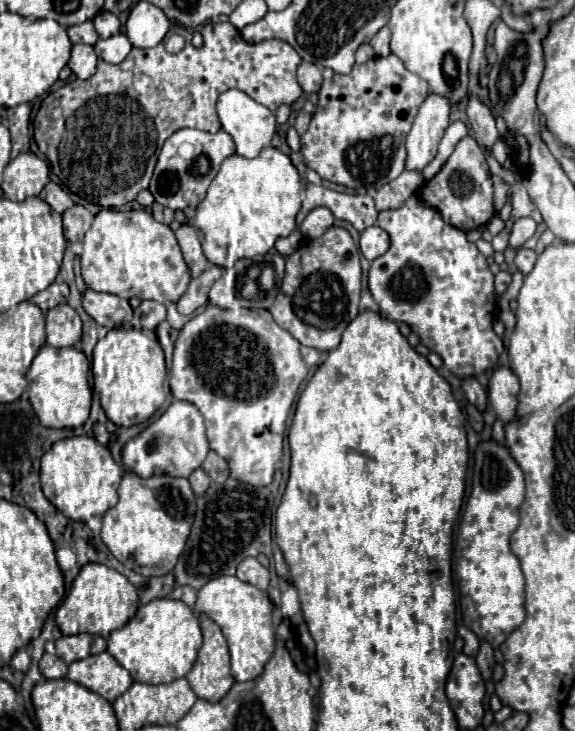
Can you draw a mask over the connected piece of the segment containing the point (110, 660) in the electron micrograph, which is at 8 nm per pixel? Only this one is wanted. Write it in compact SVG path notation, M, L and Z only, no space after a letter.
M109 652L87 656L69 664L67 678L93 690L109 702L119 698L133 684L131 674Z

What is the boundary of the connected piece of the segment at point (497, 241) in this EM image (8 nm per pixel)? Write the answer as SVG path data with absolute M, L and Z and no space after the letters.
M511 220L507 222L507 226L505 226L505 230L501 230L495 238L493 238L493 250L495 252L503 252L505 248L507 248L507 236L509 236L509 226L511 226Z

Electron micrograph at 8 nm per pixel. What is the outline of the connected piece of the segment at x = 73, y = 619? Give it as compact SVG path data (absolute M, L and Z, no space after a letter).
M85 564L71 586L71 592L59 604L55 620L65 636L89 632L93 636L109 638L113 630L119 630L129 620L133 620L139 608L141 608L141 602L139 602L137 590L123 574L103 564Z

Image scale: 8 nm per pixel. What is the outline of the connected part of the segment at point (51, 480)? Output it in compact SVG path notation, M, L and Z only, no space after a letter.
M89 436L59 440L41 458L41 488L45 498L55 504L63 516L75 522L87 522L93 516L101 518L109 508L113 508L117 504L121 478L123 468L113 460L111 452Z

